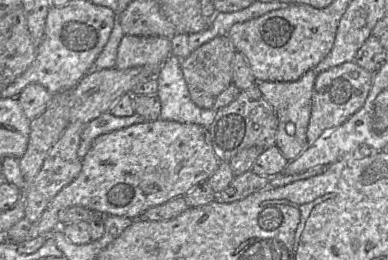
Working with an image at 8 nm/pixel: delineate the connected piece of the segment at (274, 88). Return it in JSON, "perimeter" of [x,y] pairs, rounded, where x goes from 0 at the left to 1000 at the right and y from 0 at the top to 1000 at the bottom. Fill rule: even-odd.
{"perimeter":[[[799,269],[755,315],[660,315],[678,373],[711,435],[716,458],[711,565],[745,623],[768,608],[791,569],[789,519],[802,446],[804,369],[814,300],[814,281]]]}

